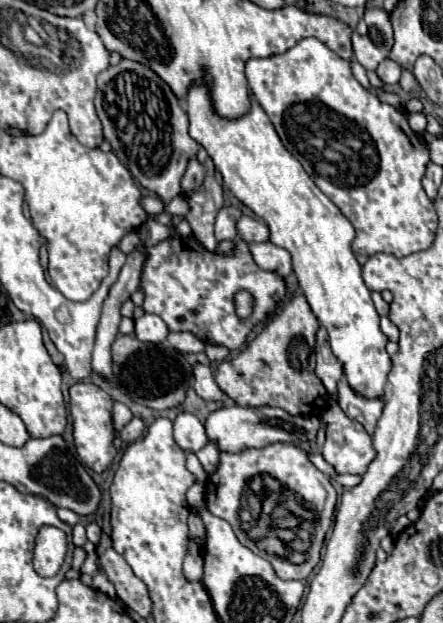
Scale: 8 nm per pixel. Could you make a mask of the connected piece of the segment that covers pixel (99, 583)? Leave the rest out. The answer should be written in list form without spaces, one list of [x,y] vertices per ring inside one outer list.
[[[98,567],[98,571],[96,571],[96,575],[94,575],[92,587],[98,589],[98,591],[102,591],[102,593],[106,593],[110,599],[118,599],[118,597],[116,597],[116,591],[114,591],[114,585],[108,581],[108,577],[104,575],[104,571],[102,571],[100,567]]]

